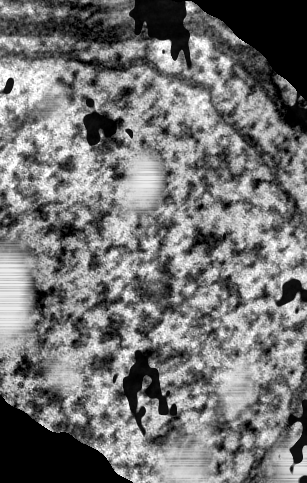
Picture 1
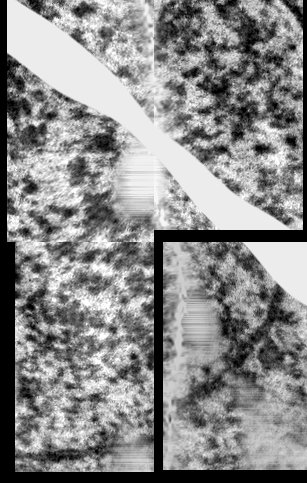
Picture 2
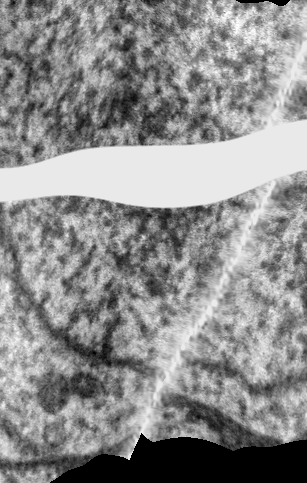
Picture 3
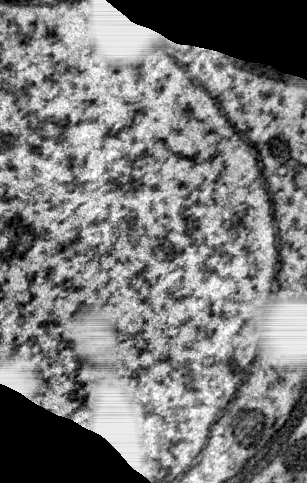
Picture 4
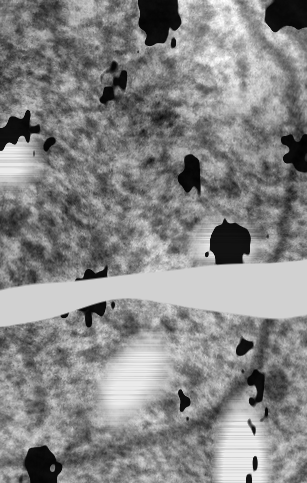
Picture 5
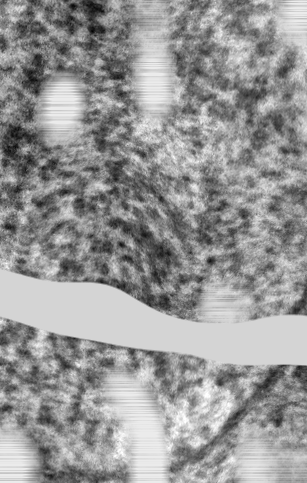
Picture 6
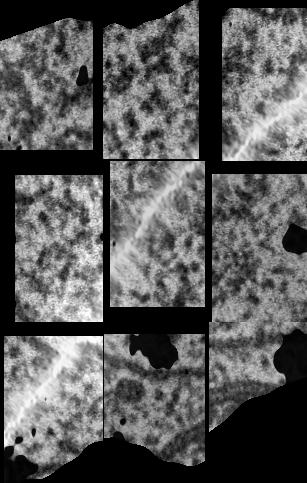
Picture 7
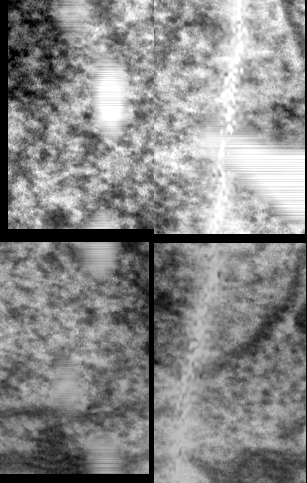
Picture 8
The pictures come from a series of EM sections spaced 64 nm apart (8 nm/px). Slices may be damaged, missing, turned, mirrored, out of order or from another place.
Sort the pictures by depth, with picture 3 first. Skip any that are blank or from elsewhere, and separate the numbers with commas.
3, 1, 8, 5, 4, 7, 6, 2

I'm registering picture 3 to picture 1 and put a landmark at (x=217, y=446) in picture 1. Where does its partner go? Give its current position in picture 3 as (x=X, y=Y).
(x=23, y=88)

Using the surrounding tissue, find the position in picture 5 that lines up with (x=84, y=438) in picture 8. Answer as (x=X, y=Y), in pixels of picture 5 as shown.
(x=65, y=479)

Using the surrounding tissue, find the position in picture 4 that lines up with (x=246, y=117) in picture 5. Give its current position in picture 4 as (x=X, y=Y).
(x=91, y=57)

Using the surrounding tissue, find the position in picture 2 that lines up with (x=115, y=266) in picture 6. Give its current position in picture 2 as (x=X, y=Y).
(x=88, y=300)

